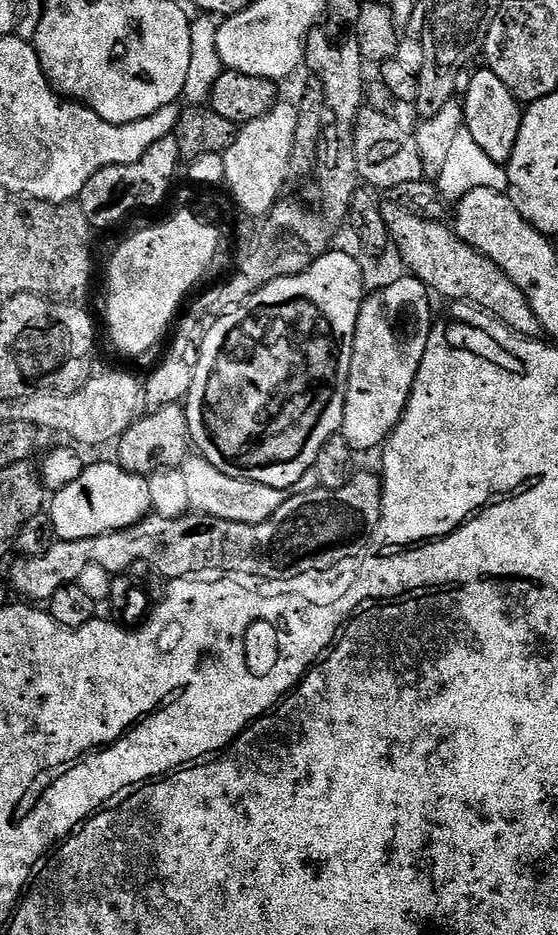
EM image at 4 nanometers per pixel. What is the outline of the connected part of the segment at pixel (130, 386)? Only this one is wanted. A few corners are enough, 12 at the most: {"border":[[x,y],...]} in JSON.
{"border":[[93,375],[36,392],[24,422],[77,445],[111,445],[147,411],[141,379]]}

